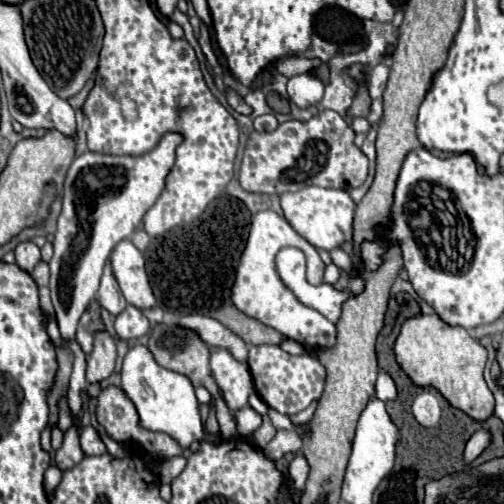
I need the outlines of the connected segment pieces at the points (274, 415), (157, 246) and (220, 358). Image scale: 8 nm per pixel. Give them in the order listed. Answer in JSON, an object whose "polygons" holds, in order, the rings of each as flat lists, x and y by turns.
{"polygons":[[[268,408,268,418,272,420,272,424,274,424,276,428,286,428,286,430,292,430,292,428,294,428,294,426,290,424,288,416,284,416,284,414,276,412,274,408]],[[222,194,206,208,206,212,196,222,184,228,174,228,150,240,150,246,144,252,146,272,150,282,158,284,158,288,154,288,154,296,162,310,172,314,206,314,224,324,250,346,280,344,284,340,282,334,242,314,240,310,236,310,236,306,232,306,230,300,230,286,234,280,238,258,248,240,248,228,248,208,240,200]],[[220,348,210,356,210,368,224,392,224,400,230,410,240,410,248,404,248,396,254,392,252,374,246,362,236,360,228,350]]]}

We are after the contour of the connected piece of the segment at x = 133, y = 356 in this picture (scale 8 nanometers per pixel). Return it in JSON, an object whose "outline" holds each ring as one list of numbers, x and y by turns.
{"outline":[[134,346,128,350,124,364,122,364,122,390,128,396,128,400,134,404,138,412,138,424,150,432,162,432,168,434,172,440,176,440,184,450,190,448,192,442,210,442,220,444,222,438,216,434,208,434,204,420,200,416,200,402,194,394,194,384,188,376,166,370,158,366,148,352,146,346]]}

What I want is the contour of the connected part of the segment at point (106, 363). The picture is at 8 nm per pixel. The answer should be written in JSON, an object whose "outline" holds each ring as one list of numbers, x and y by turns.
{"outline":[[100,332,94,338,94,350,88,356,88,368,86,368,86,380,90,384,102,384,112,372,114,372,114,360,116,360,116,342,108,332]]}

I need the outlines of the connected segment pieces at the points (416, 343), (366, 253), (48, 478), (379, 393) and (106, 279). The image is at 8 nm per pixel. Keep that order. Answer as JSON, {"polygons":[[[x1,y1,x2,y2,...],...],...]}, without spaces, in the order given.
{"polygons":[[[438,314,408,318,402,324,400,334,398,334,396,342,394,342,394,354,396,354,396,362,400,364,404,374,416,386,432,386,432,388,436,388,454,408,466,412,472,420,488,420,492,416,494,398,492,398,492,392,486,386,484,376,482,376,484,374,484,366,486,366,486,348,476,338,472,338,464,328,446,324]],[[364,242,362,246,362,258,368,270,376,270,380,266,380,256,384,254,384,248,378,242]],[[50,466,50,468,46,470,46,474,44,474,44,488,46,488,48,494,52,494,54,488,58,486,58,482,60,482,60,474,62,474,62,470,56,468,56,466]],[[382,370,378,380,376,380,376,392,374,392,374,398,382,400,382,402,388,402,388,400,394,400,396,398,396,386,392,382,392,378]],[[110,260,104,266,104,274,102,274,102,282,100,282,100,290,98,290,98,300,102,304,102,308,106,308,110,314,120,314,126,306,126,300,120,292,120,286,112,274,112,266]]]}

